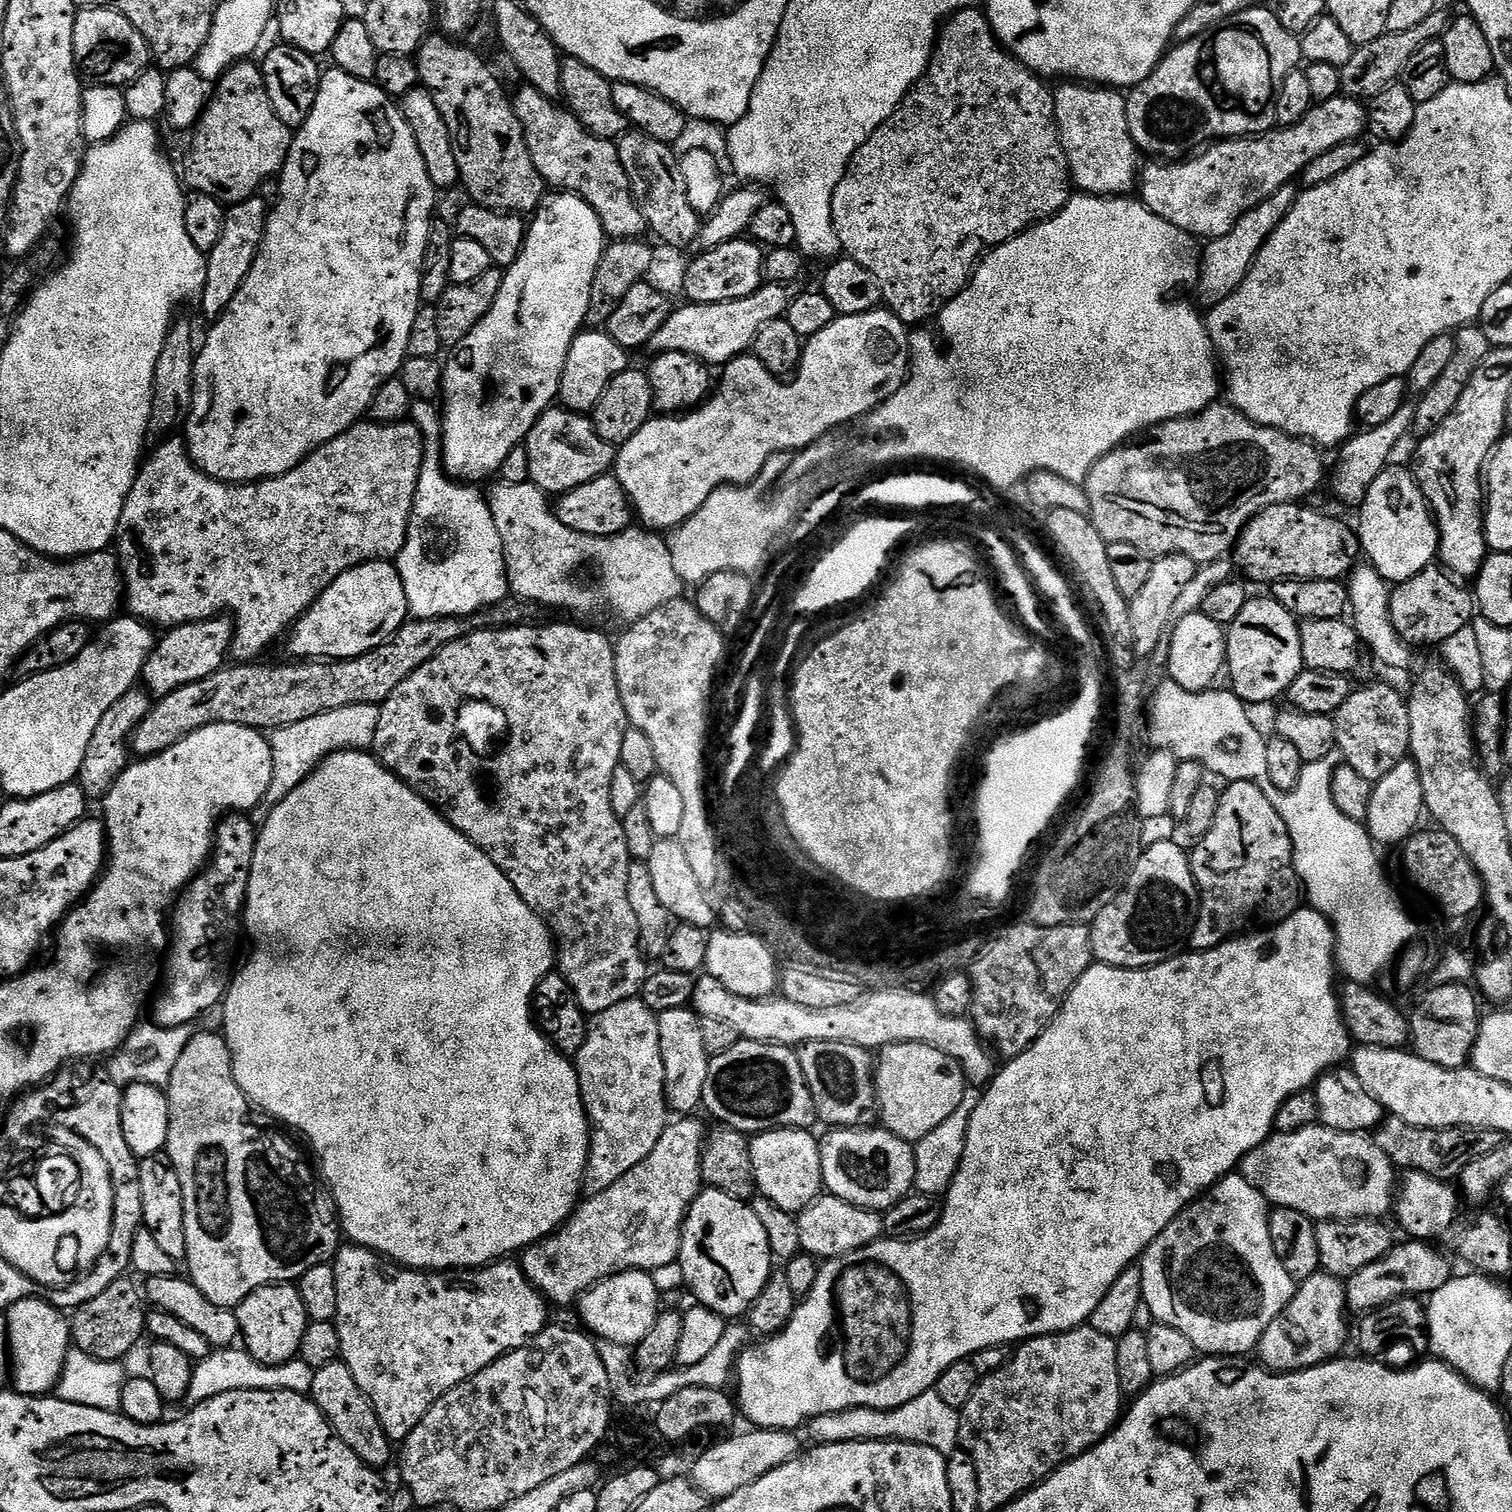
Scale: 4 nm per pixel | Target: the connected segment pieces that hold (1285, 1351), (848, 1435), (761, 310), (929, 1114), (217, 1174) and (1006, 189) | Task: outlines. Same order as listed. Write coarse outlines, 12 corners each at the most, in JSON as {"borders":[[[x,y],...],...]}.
{"borders":[[[1345,1281],[1297,1287],[1254,1349],[1269,1372],[1335,1360],[1348,1340]],[[936,1391],[809,1420],[816,1444],[905,1440],[946,1458],[960,1413]],[[761,284],[734,302],[685,303],[647,351],[709,366],[743,356],[788,315],[798,288]],[[889,1044],[876,1069],[878,1116],[926,1138],[962,1102],[950,1054]],[[219,1031],[170,1082],[187,1279],[235,1309],[342,1247]],[[979,7],[850,158],[841,249],[920,326],[1074,185]]]}

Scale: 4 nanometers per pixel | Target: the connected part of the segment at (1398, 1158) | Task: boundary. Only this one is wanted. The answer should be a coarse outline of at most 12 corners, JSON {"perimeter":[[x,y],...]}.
{"perimeter":[[1410,1126],[1374,1139],[1397,1169],[1452,1182],[1502,1146],[1489,1128]]}

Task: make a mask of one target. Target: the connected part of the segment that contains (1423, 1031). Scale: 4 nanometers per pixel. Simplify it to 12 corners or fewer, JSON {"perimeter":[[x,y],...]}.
{"perimeter":[[1442,982],[1411,1009],[1411,1051],[1443,1068],[1471,1061],[1475,987]]}

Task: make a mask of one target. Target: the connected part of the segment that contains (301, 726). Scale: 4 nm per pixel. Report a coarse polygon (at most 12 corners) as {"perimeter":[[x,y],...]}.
{"perimeter":[[379,704],[271,729],[273,812],[330,754],[371,749]]}

